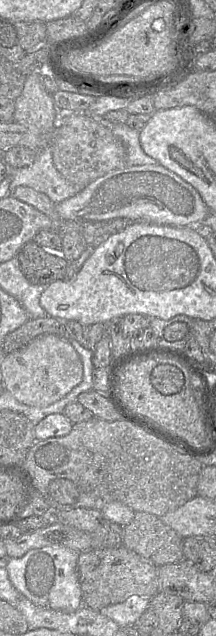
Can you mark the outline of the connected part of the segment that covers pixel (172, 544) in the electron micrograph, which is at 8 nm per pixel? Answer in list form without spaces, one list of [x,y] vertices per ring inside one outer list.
[[[135,512],[132,521],[123,527],[122,546],[156,567],[184,559],[183,538],[146,512]]]

